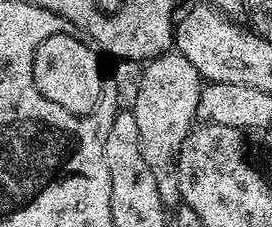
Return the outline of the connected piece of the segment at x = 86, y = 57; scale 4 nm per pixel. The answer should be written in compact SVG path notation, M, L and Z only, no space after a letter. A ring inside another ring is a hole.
M61 32L44 38L44 42L38 44L32 62L32 78L36 82L36 90L40 90L48 102L64 106L68 114L87 116L102 101L104 69L97 55L99 53L91 45L80 42L77 34Z

